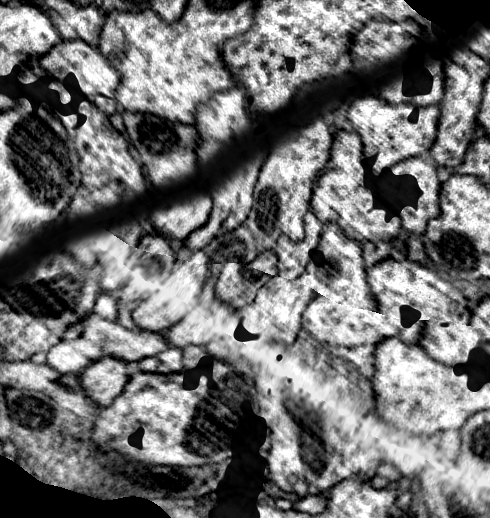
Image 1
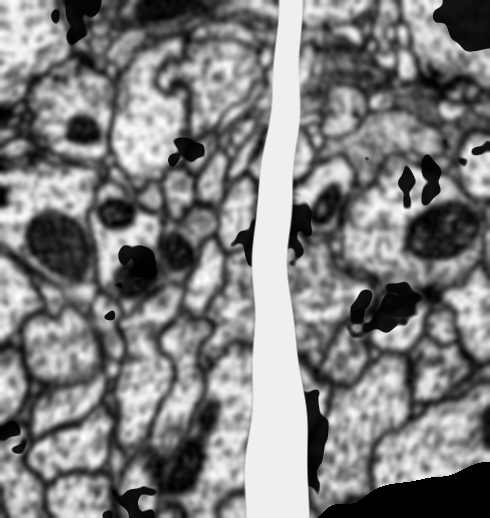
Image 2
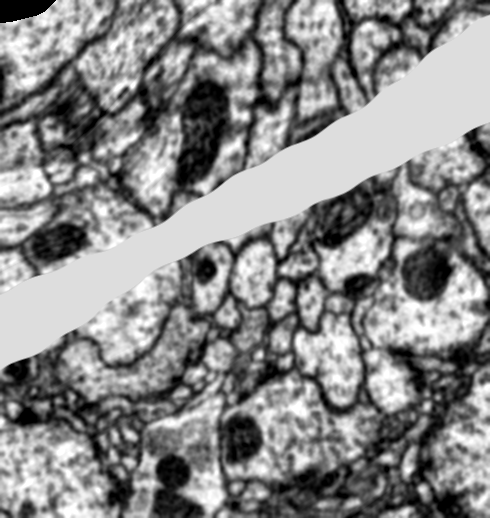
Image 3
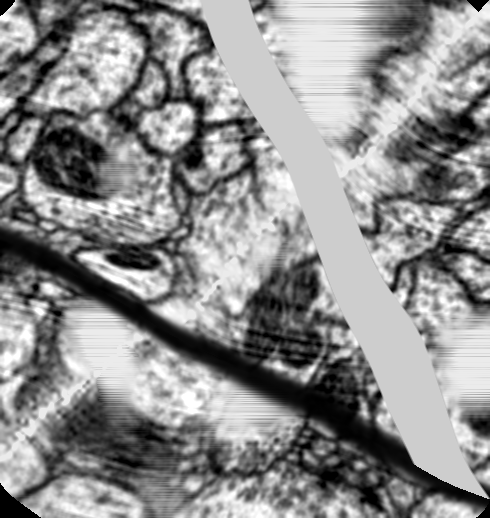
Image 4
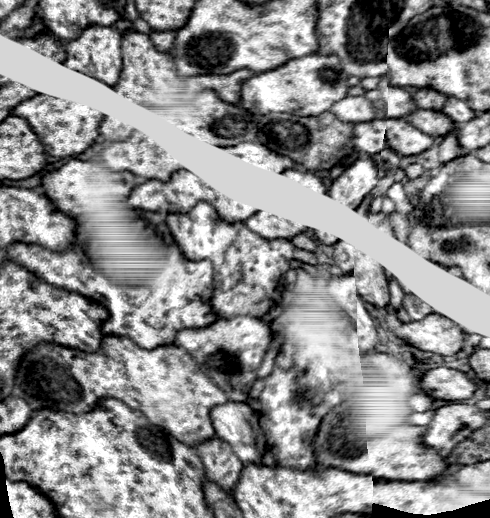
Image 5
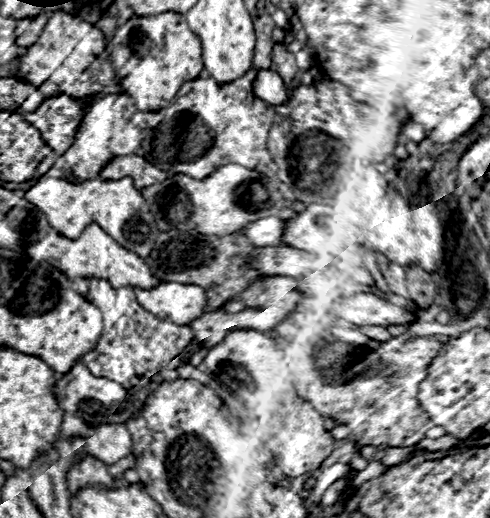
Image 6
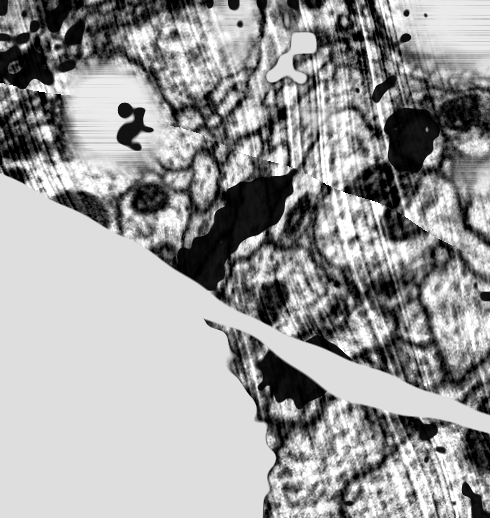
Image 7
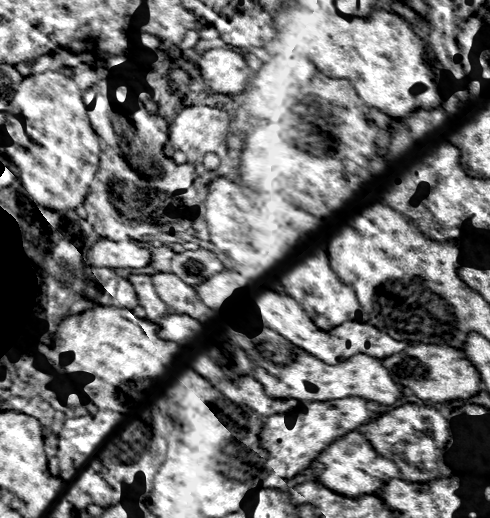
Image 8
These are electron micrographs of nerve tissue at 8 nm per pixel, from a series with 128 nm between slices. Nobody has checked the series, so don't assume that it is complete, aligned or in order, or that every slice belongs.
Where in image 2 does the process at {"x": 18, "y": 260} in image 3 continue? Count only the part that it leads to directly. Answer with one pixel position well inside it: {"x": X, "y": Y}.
{"x": 480, "y": 167}

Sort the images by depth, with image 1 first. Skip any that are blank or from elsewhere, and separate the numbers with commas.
1, 5, 8, 6, 4, 2, 7, 3

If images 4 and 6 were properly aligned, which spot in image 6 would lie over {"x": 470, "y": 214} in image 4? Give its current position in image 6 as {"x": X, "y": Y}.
{"x": 3, "y": 175}

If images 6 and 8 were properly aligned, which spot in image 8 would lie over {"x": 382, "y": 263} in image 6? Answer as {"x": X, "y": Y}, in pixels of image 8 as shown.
{"x": 134, "y": 294}

